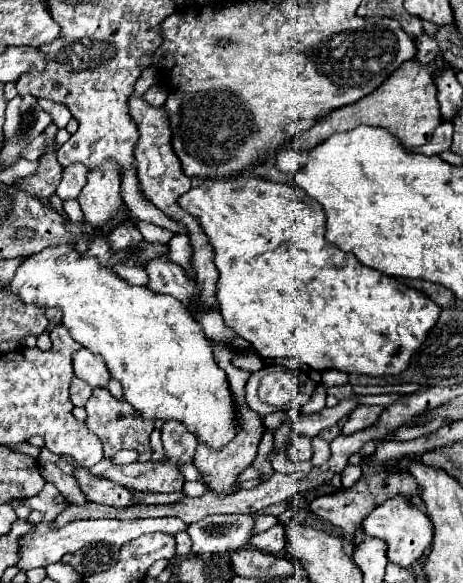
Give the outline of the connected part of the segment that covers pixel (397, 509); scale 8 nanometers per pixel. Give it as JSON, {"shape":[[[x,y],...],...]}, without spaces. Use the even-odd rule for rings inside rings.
{"shape":[[[393,497],[377,505],[365,519],[363,519],[363,529],[371,537],[381,537],[387,541],[387,557],[389,561],[397,563],[399,567],[411,567],[423,551],[431,545],[433,541],[433,525],[429,517],[423,513],[421,507],[411,503],[409,497]]]}

